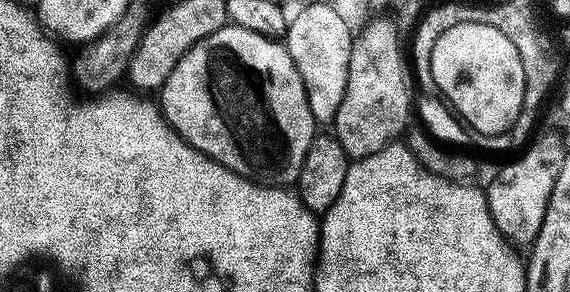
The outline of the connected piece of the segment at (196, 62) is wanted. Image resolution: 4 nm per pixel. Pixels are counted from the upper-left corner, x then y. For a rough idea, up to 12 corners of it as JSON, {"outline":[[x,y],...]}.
{"outline":[[232,25],[160,87],[199,153],[289,189],[315,134],[284,42]]}

